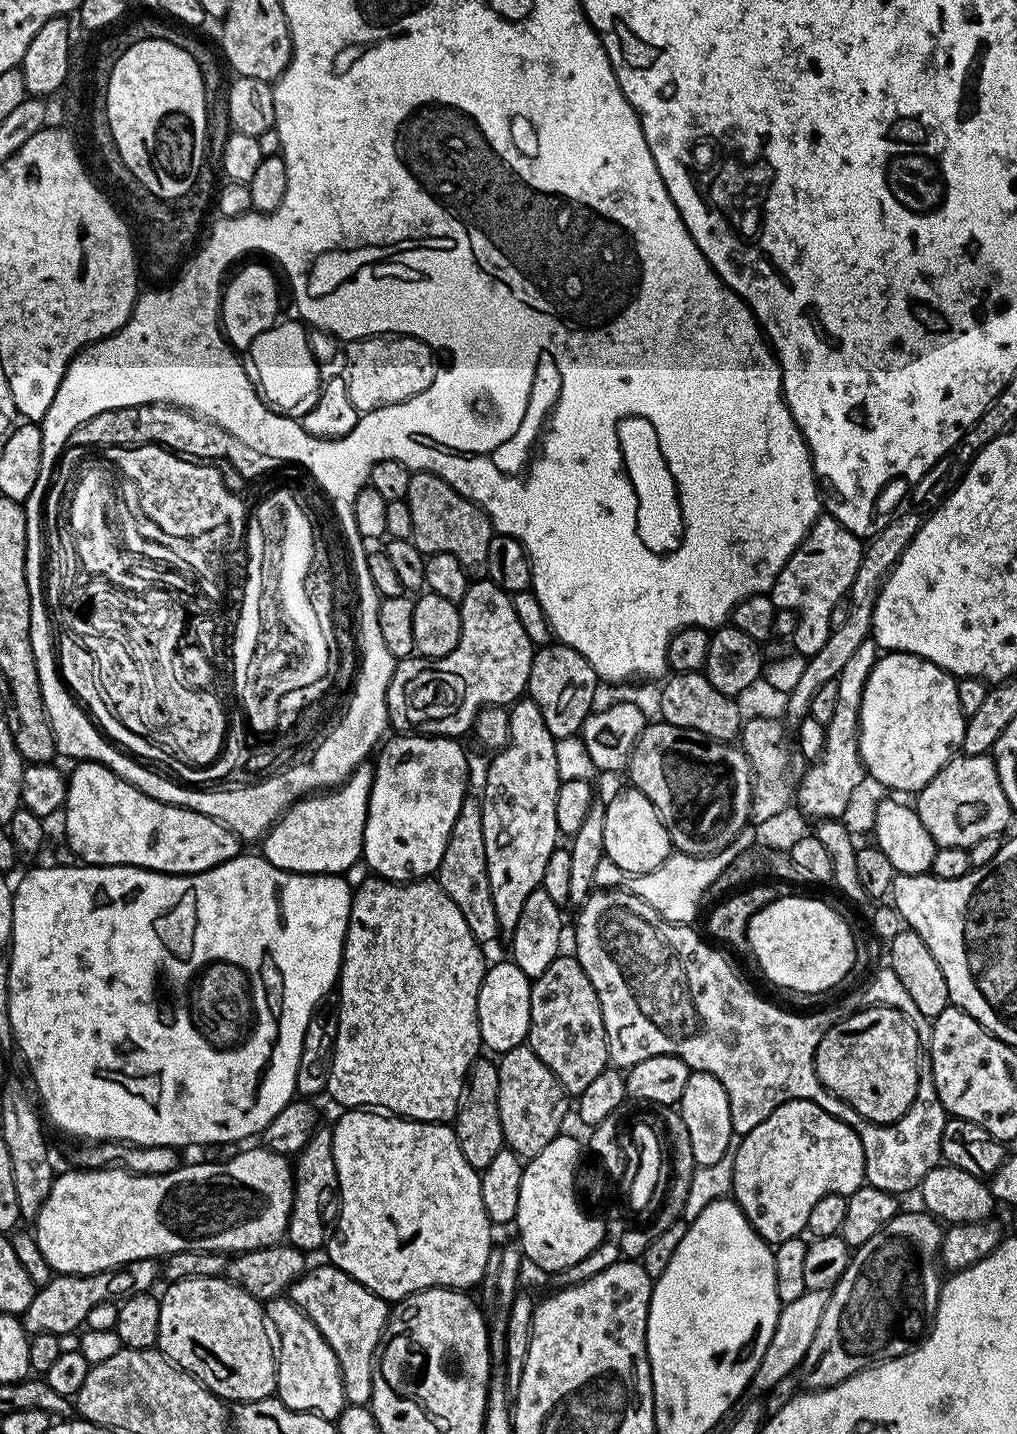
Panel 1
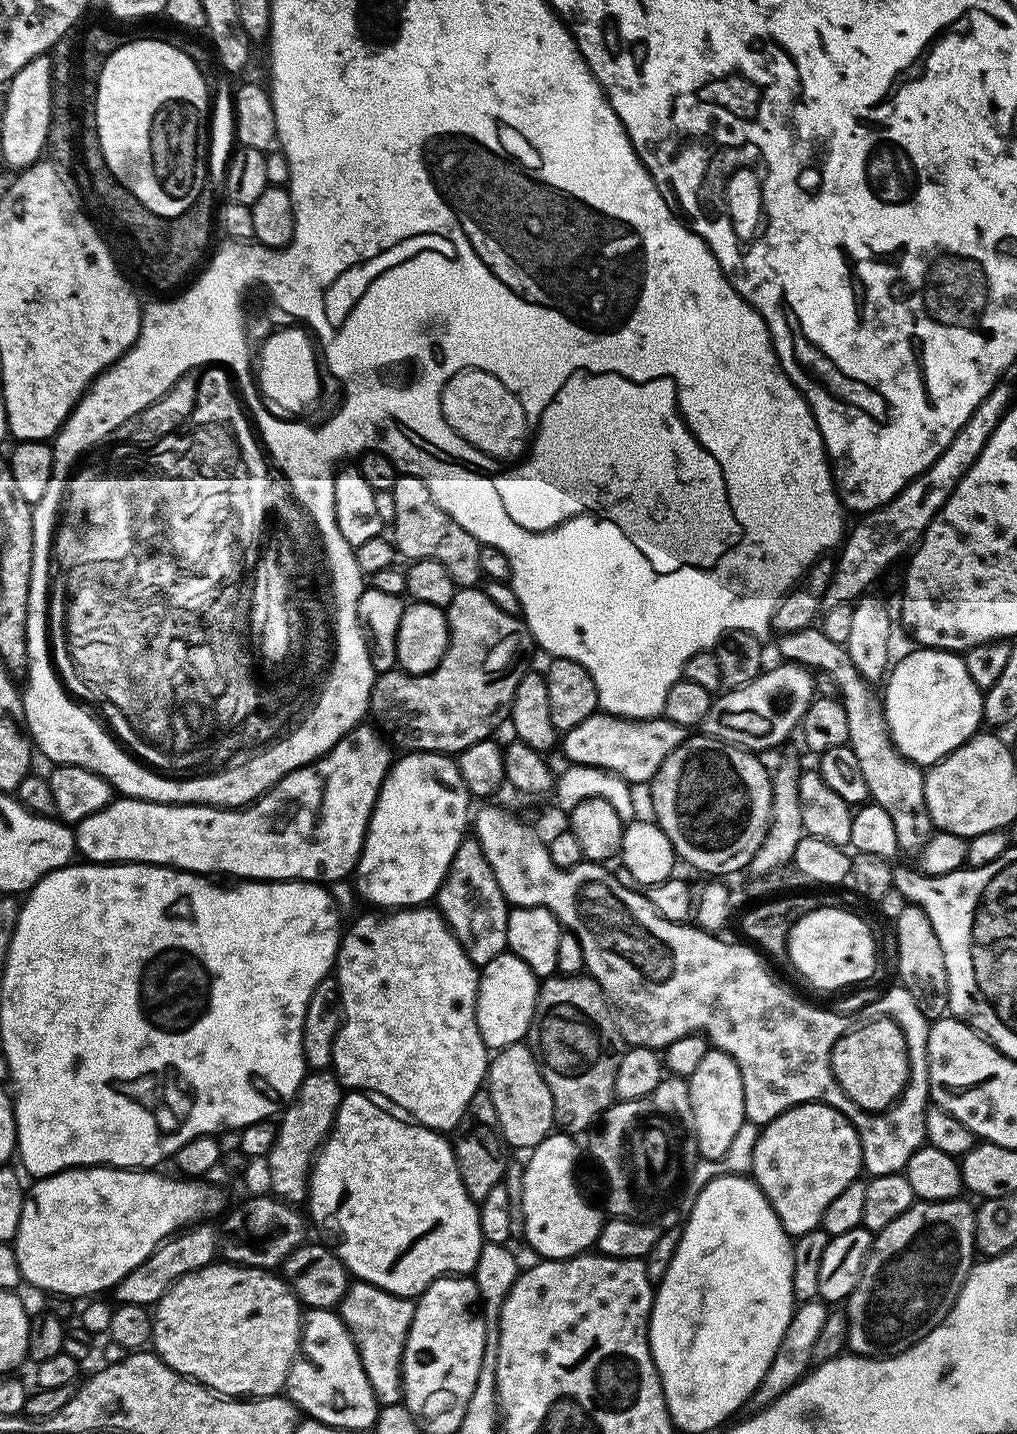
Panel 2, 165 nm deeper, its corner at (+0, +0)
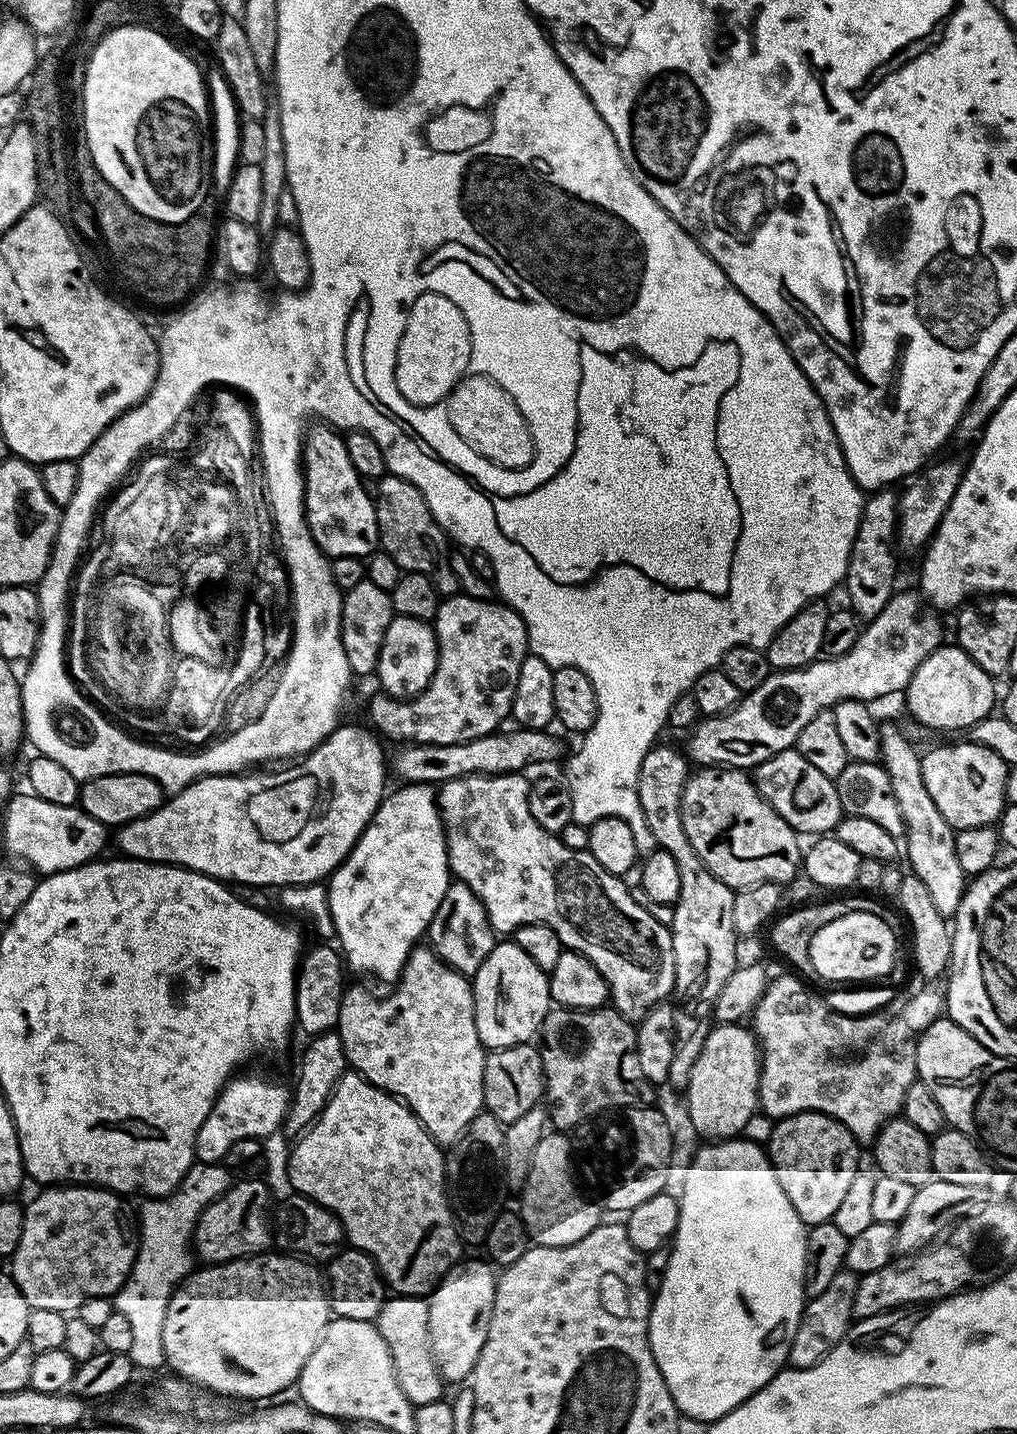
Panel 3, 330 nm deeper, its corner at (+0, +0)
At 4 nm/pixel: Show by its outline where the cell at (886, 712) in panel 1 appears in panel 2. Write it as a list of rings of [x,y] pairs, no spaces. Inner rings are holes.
[[[916,646],[913,649],[891,665],[882,691],[884,717],[897,750],[910,762],[931,766],[976,735],[984,718],[984,692],[970,679],[963,655],[944,652],[941,648]]]

